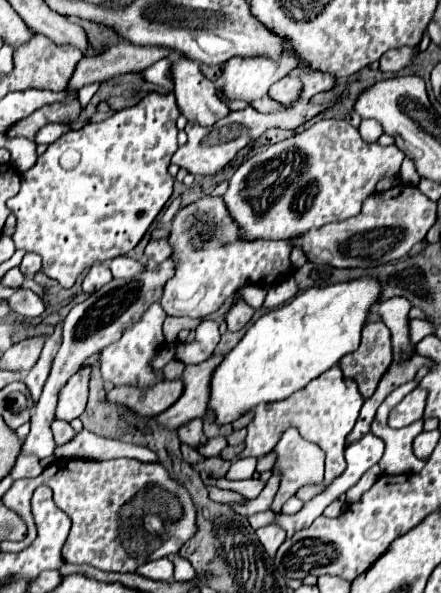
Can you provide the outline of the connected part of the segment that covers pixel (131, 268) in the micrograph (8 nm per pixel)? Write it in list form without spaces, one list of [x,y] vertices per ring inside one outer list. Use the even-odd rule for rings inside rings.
[[[128,256],[112,258],[108,266],[110,266],[110,272],[114,278],[132,278],[132,274],[138,274],[142,270],[142,264]]]

